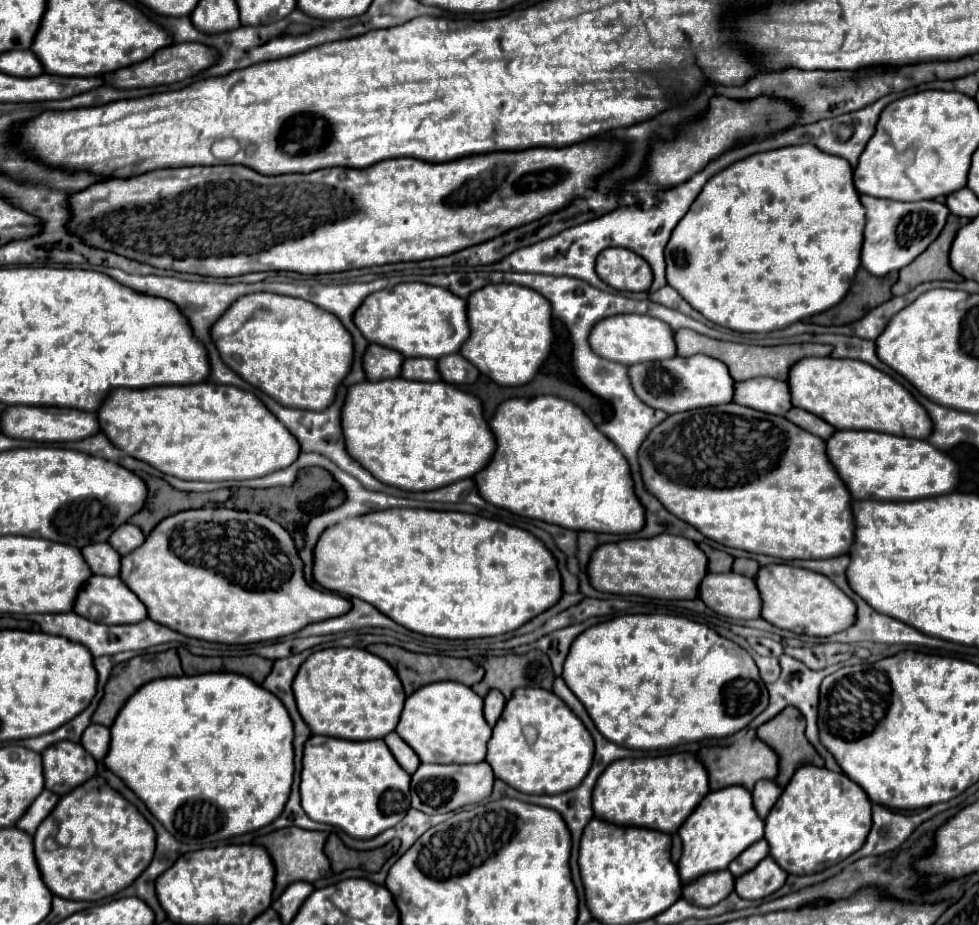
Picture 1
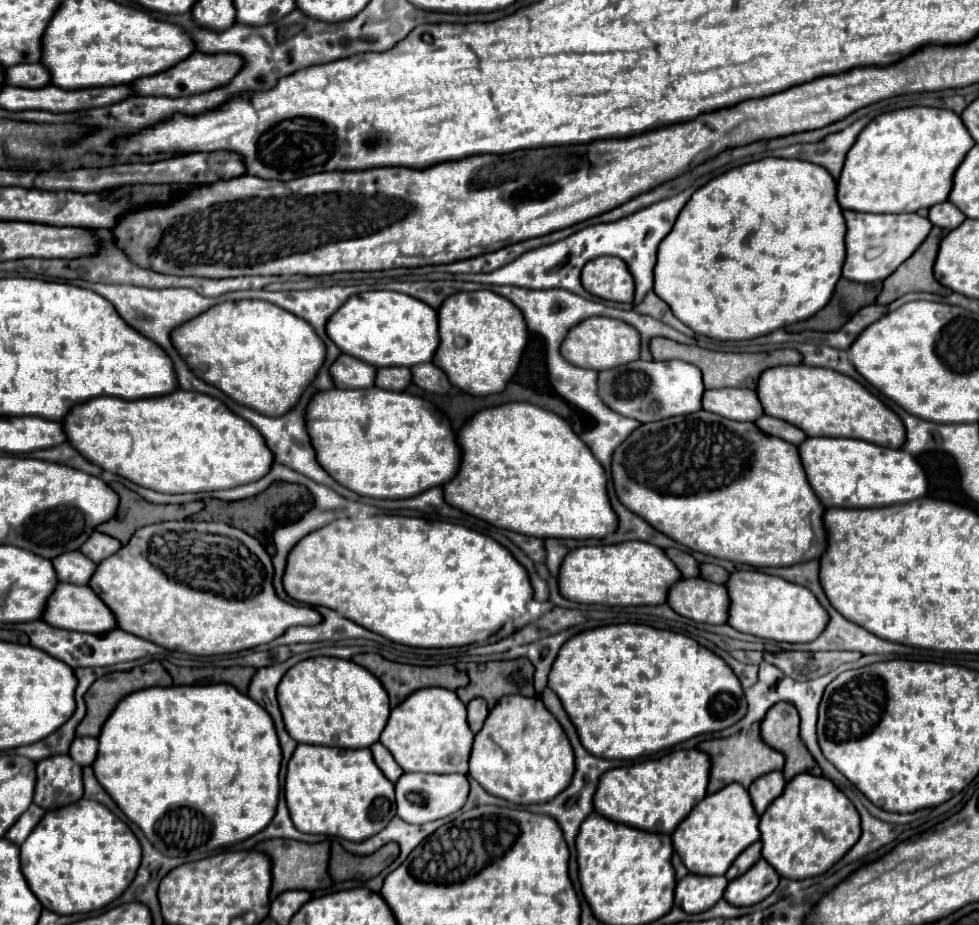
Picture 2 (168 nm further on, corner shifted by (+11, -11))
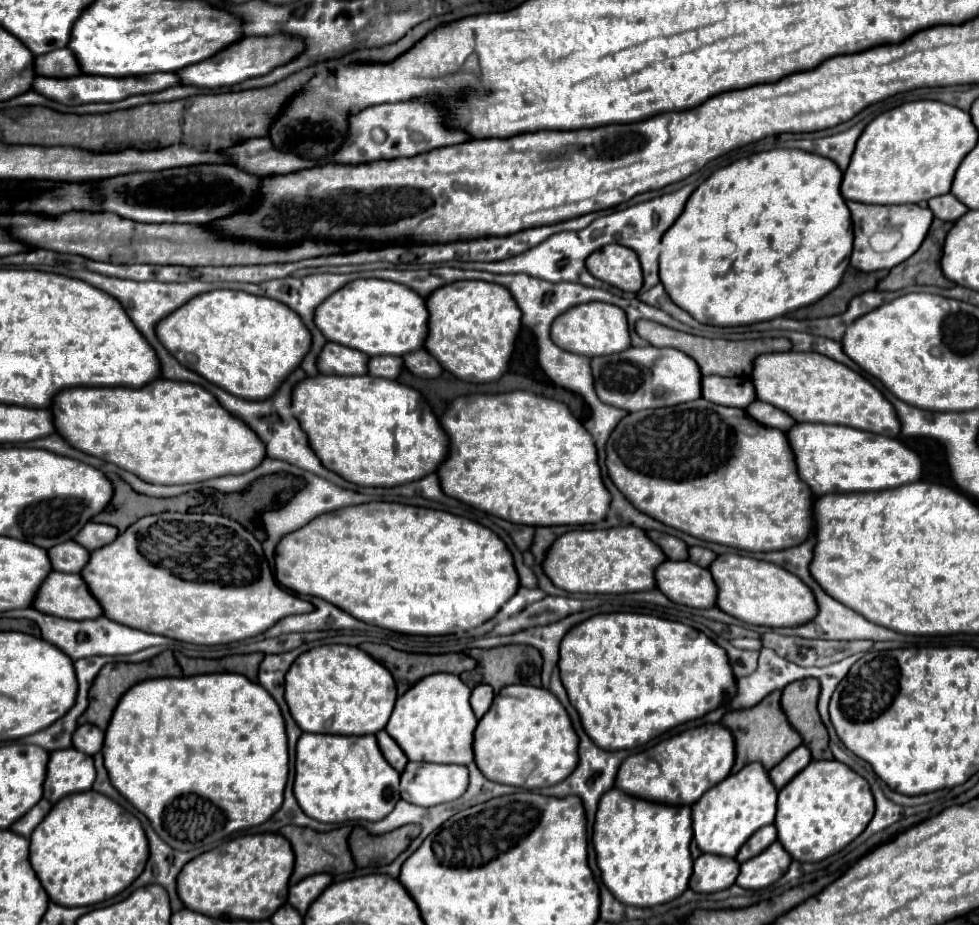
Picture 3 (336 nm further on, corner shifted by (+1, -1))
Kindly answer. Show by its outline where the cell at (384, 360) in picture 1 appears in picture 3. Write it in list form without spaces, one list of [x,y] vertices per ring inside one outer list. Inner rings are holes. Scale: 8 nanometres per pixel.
[[[328,342],[318,358],[320,374],[340,374],[340,376],[362,376],[366,374],[366,354],[350,350],[348,346],[338,346]]]

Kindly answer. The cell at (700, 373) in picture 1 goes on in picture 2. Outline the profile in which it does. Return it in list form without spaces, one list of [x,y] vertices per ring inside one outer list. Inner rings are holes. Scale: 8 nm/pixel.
[[[634,360],[618,368],[598,372],[598,394],[602,402],[610,410],[622,416],[630,416],[638,422],[664,420],[668,416],[696,412],[700,410],[700,392],[704,392],[700,370],[682,360],[670,362]]]

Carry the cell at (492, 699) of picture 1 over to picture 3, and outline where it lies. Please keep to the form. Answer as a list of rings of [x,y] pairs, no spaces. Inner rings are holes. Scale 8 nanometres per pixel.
[[[480,684],[472,690],[472,698],[470,698],[470,704],[472,704],[472,710],[476,714],[476,718],[482,718],[490,706],[492,706],[492,700],[494,700],[494,690],[492,686],[488,684]]]

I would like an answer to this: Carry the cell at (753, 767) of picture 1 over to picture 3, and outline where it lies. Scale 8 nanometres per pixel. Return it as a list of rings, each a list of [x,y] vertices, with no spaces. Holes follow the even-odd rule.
[[[772,692],[770,696],[766,696],[758,706],[750,708],[750,710],[742,710],[742,712],[732,712],[726,714],[720,724],[724,724],[732,736],[734,736],[734,744],[736,744],[736,760],[732,766],[732,772],[740,772],[746,764],[752,764],[754,760],[760,762],[766,770],[770,770],[772,766],[776,766],[786,754],[790,754],[794,748],[798,748],[802,744],[802,738],[790,728],[784,712],[780,710],[780,692]]]

